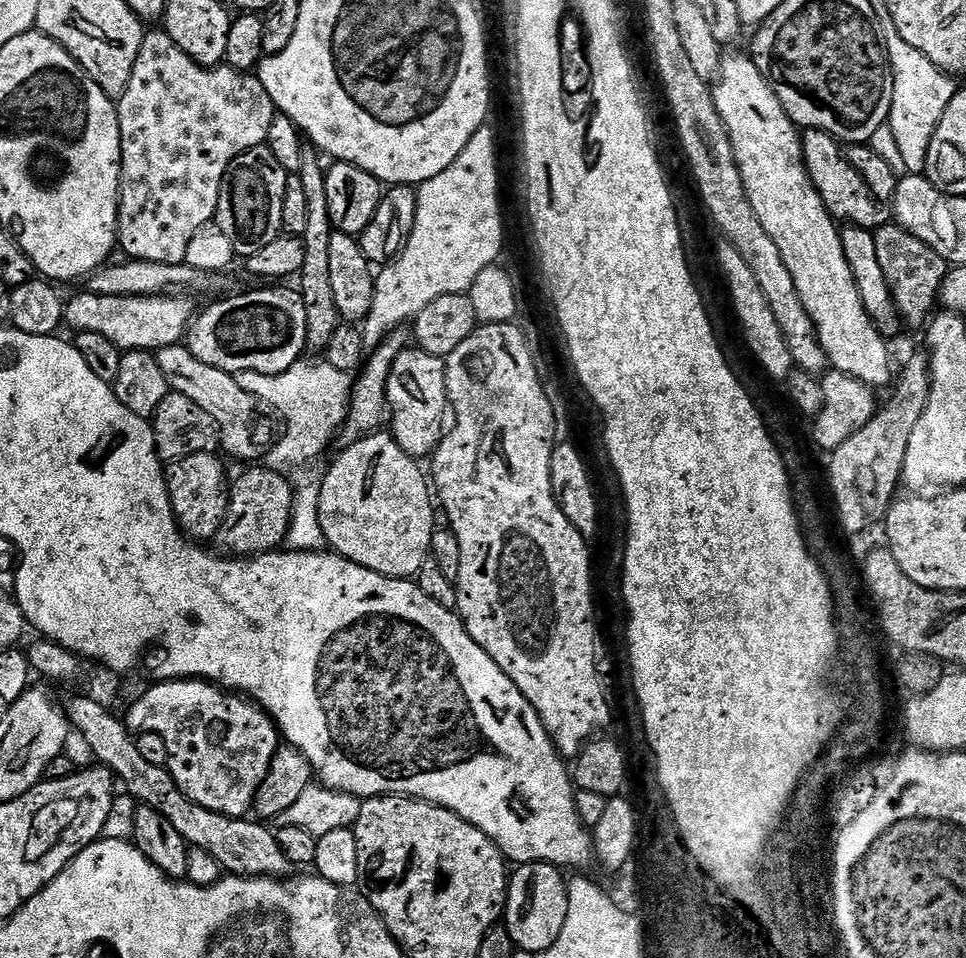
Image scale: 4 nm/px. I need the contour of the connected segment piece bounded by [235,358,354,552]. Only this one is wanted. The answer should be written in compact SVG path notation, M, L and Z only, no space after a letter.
M301 358L290 370L277 376L257 372L235 373L238 386L257 396L282 417L282 439L266 457L267 467L290 477L295 485L292 494L292 525L286 541L289 549L297 552L315 552L325 547L324 531L320 525L318 502L320 485L300 484L307 478L304 467L312 464L337 439L340 427L348 416L348 404L352 401L353 377L342 370L334 370L324 358Z

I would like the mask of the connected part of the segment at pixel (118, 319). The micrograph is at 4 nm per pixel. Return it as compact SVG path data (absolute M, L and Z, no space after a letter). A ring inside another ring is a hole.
M83 290L71 301L64 305L64 319L67 327L74 328L79 332L93 332L102 334L110 342L117 345L121 350L159 350L171 344L181 343L185 339L186 329L193 319L192 304L183 300L180 294L163 294L153 296L107 296L106 294L94 293Z

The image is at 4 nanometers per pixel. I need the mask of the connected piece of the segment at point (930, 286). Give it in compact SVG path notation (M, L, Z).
M895 222L875 229L875 233L878 262L882 262L882 274L886 274L896 309L907 323L909 320L912 324L923 325L933 311L932 303L937 303L940 286L950 267L948 261Z

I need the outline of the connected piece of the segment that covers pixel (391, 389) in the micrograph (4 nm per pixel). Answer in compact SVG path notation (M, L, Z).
M415 346L405 347L388 375L388 410L390 432L398 446L402 446L406 454L417 458L431 457L444 439L446 421L450 416L445 361Z

